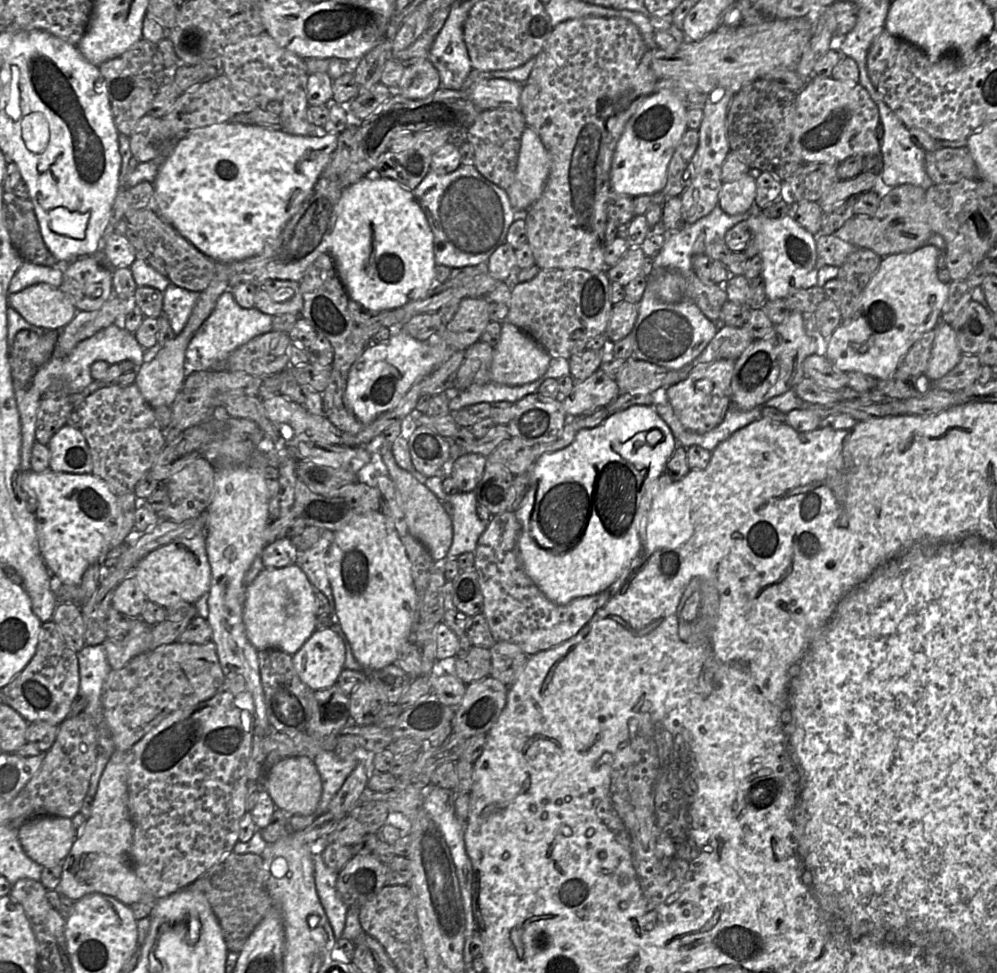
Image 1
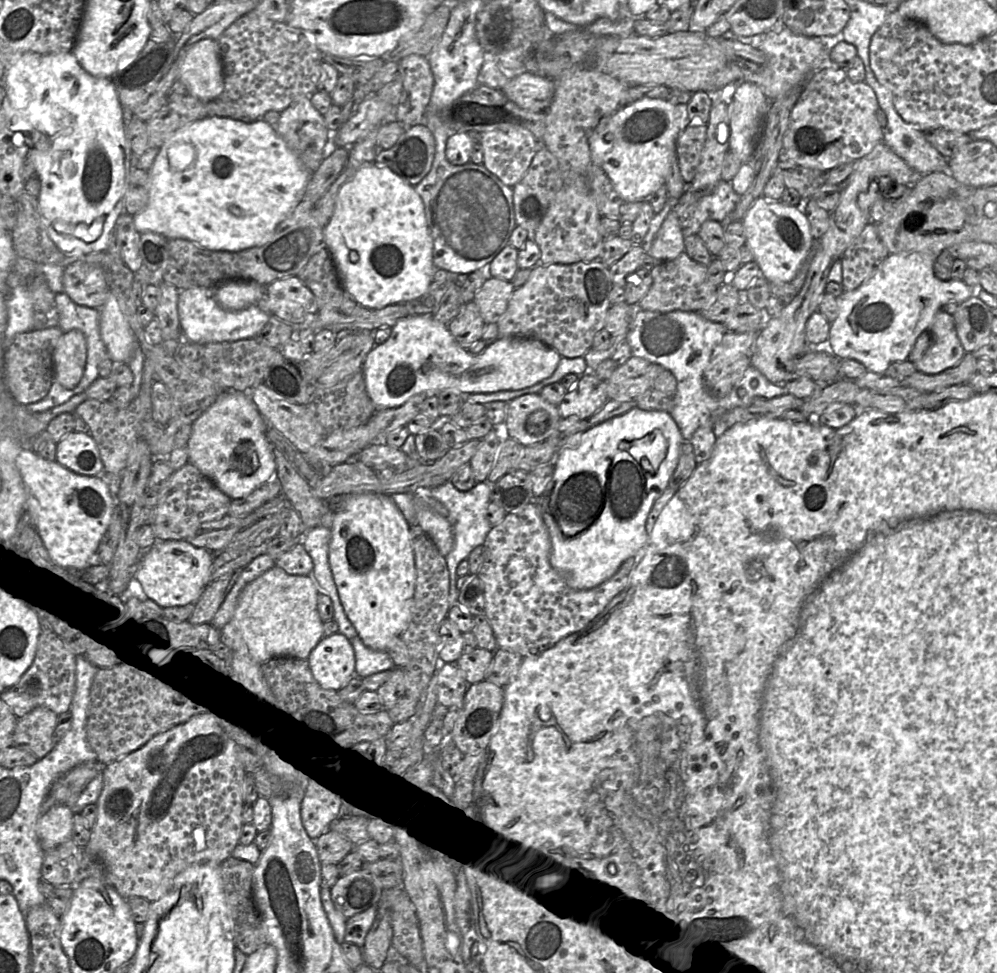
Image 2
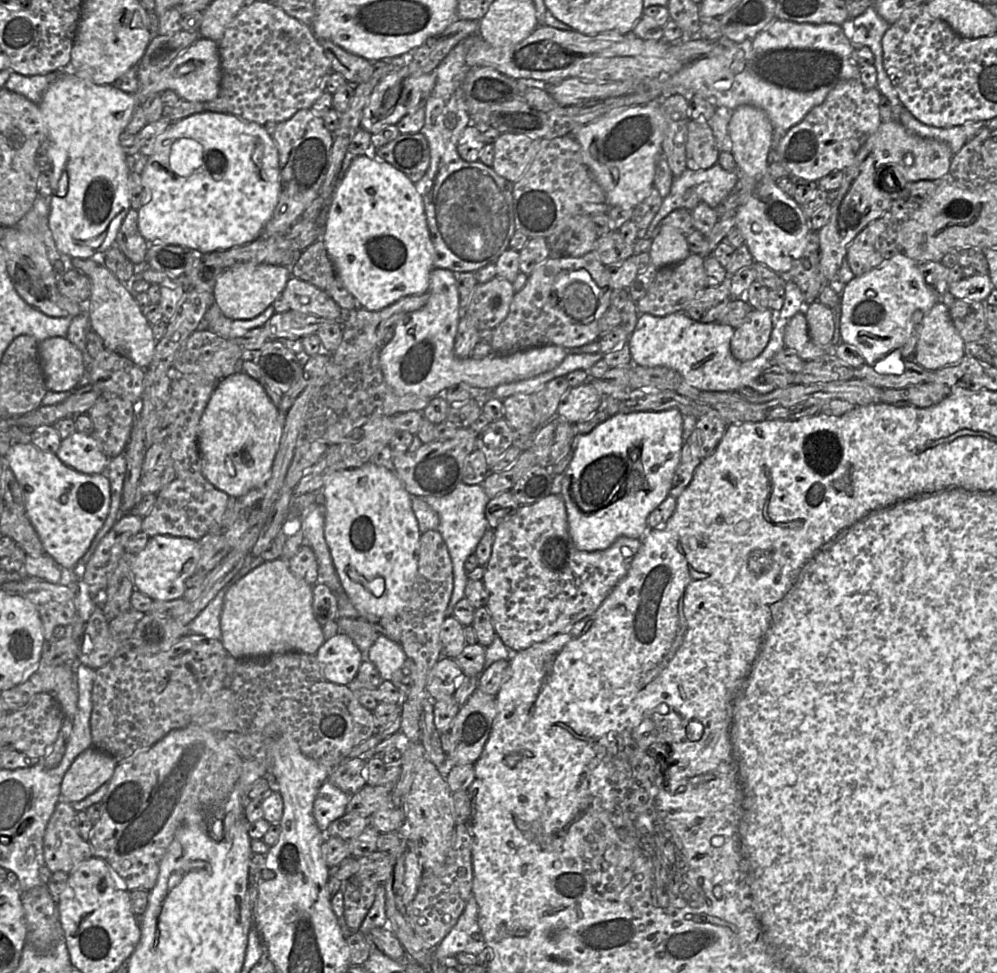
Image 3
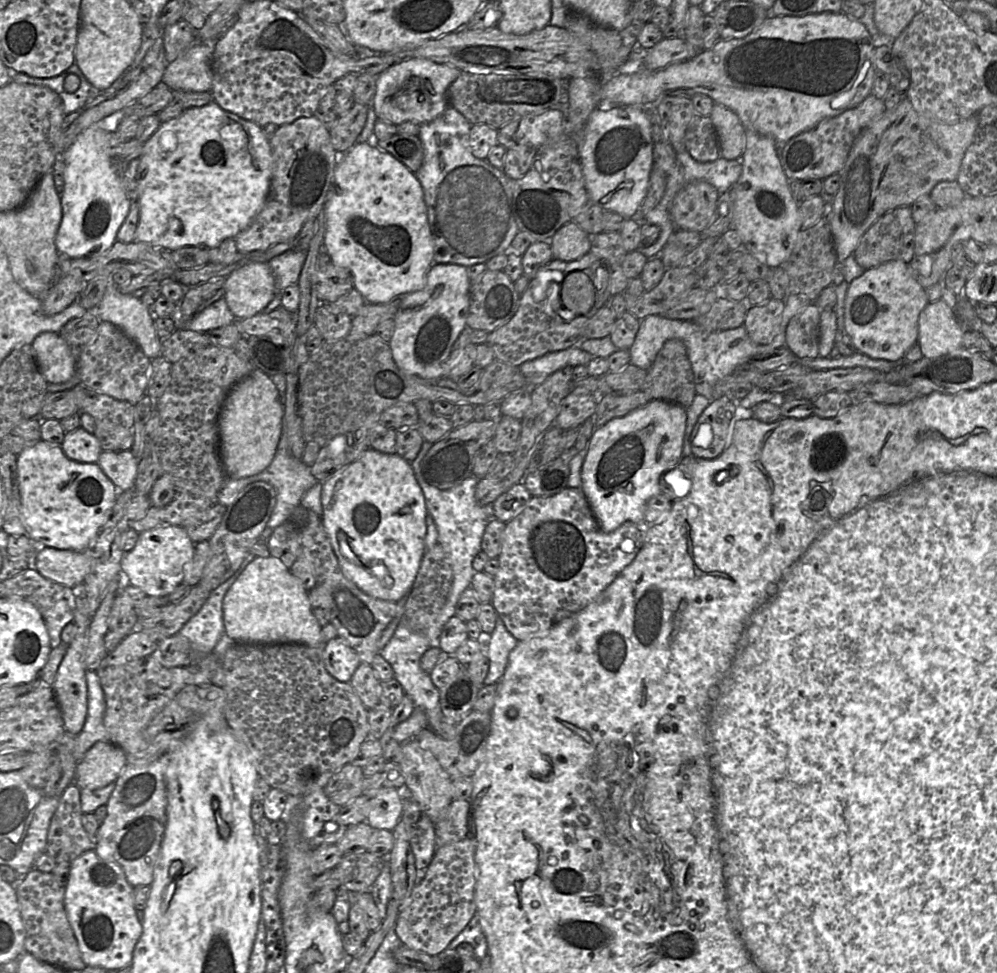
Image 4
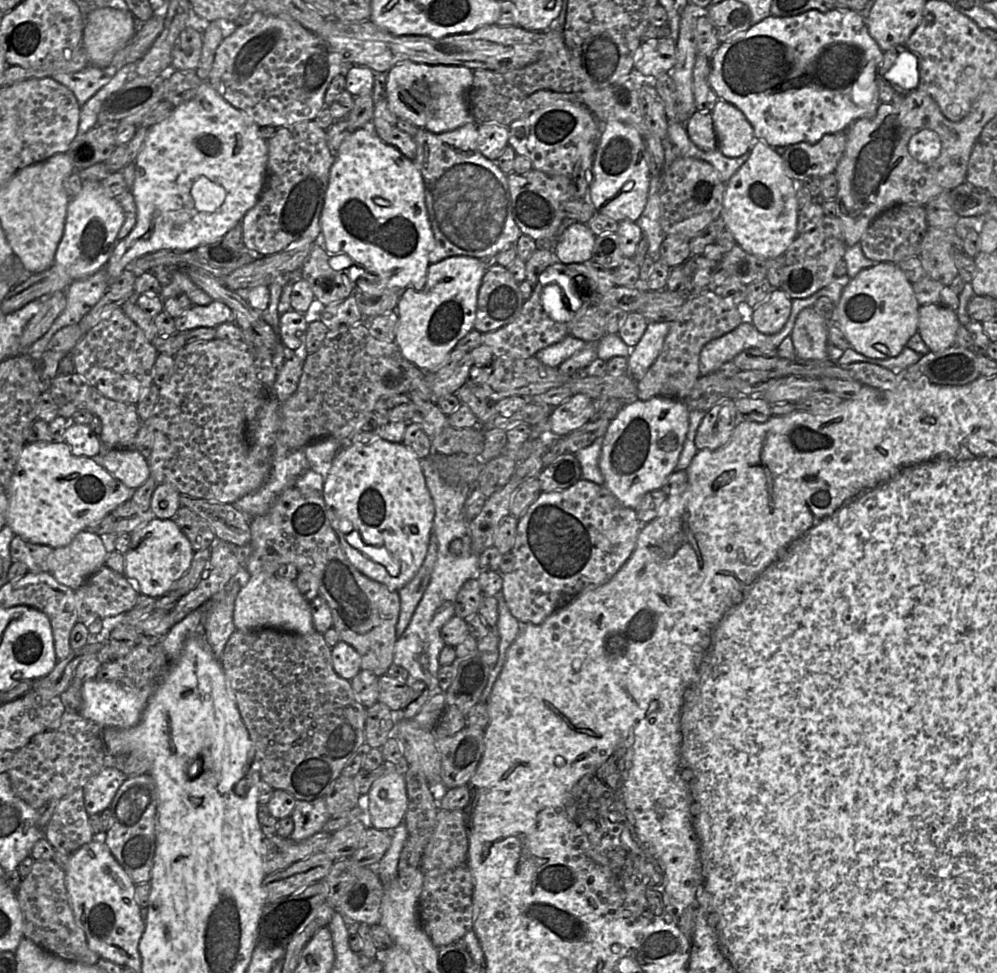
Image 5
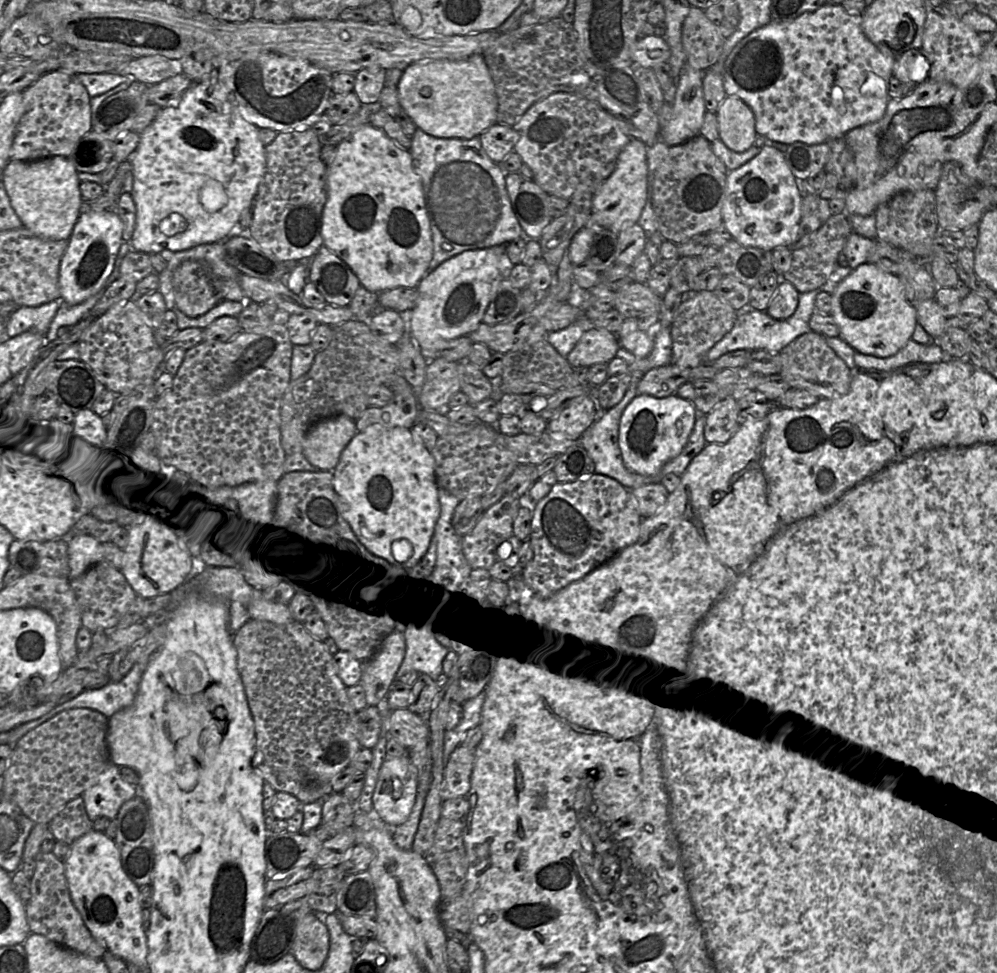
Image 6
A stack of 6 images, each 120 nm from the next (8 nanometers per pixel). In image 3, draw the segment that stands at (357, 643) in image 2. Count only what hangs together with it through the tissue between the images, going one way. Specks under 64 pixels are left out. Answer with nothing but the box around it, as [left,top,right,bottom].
[367,635,408,698]

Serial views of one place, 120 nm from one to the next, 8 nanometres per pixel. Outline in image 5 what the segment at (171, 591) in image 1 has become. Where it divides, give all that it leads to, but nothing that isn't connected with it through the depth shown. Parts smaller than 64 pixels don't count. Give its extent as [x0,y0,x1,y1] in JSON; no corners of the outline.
[124,517,194,599]

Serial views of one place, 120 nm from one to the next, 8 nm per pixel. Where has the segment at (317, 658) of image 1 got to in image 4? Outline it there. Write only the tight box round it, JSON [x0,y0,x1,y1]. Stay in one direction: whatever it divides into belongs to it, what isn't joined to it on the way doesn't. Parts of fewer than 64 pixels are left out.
[323,636,361,682]

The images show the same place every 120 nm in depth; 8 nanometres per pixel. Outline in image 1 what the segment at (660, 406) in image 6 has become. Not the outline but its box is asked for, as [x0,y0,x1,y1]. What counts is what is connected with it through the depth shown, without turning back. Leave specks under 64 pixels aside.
[515,405,678,605]

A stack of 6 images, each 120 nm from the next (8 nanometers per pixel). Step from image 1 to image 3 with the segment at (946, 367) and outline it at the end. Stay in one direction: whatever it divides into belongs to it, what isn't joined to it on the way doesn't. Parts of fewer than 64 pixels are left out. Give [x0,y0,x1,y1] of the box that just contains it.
[915,302,965,371]

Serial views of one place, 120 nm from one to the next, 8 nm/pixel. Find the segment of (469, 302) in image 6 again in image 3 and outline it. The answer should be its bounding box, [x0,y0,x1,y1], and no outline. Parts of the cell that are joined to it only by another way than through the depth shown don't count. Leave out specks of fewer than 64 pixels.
[379,268,566,398]

